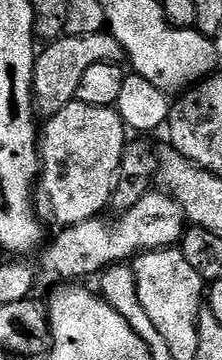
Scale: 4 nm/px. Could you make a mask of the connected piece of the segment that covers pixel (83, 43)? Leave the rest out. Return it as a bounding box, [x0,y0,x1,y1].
[34,30,124,118]

